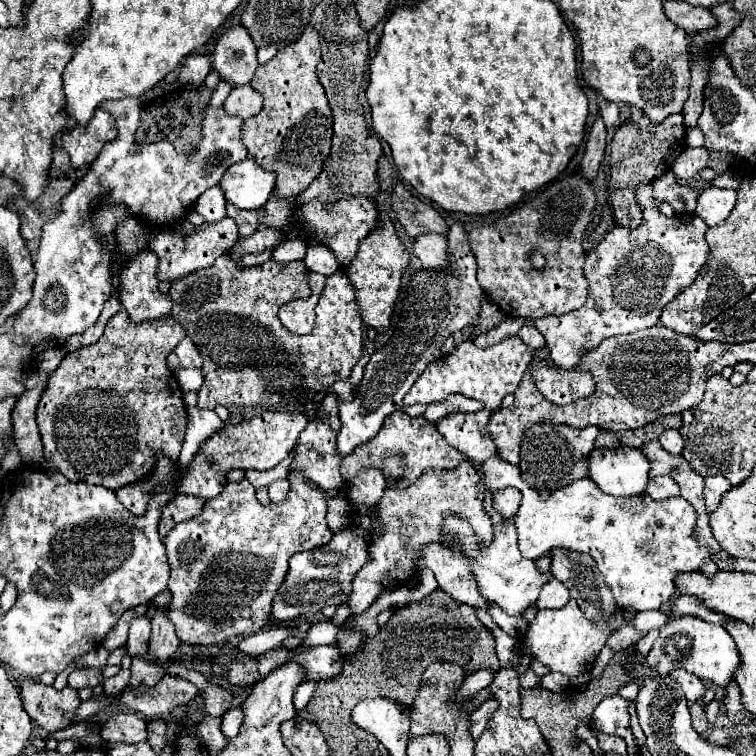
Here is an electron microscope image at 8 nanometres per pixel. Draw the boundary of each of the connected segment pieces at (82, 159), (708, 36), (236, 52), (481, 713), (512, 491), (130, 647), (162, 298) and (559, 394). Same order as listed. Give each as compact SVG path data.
M97 110L87 126L77 124L67 128L61 138L63 150L71 156L71 164L75 168L89 166L99 156L103 144L117 138L115 118L105 110Z
M723 2L715 8L711 8L711 12L715 14L719 26L713 30L705 30L697 36L693 36L693 44L703 44L703 42L715 42L715 40L723 40L727 38L735 26L739 26L741 22L741 14L737 14L731 6L731 2Z
M231 28L219 38L211 66L221 80L233 86L245 86L253 80L259 66L257 48L245 28Z
M490 696L470 717L469 734L477 739L487 727L491 714L497 709L497 701Z
M503 488L493 492L493 506L505 518L513 518L517 514L519 504L521 504L521 492L517 488Z
M137 616L131 620L131 628L129 628L129 640L127 640L127 654L129 656L137 656L137 654L145 654L147 646L149 646L149 638L151 638L151 630L149 630L151 622L147 616Z
M141 250L133 262L121 270L119 300L129 312L133 322L143 322L149 318L159 318L171 312L171 298L161 294L157 288L157 256L151 250Z
M547 346L533 352L531 376L535 380L537 390L549 402L555 402L559 406L565 406L577 398L585 398L585 396L593 394L593 390L595 390L591 372L583 372L583 370L579 370L579 366L573 366L571 370L559 368L549 358Z

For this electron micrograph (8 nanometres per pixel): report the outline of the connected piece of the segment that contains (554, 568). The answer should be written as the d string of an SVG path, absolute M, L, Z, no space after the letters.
M563 548L561 550L551 550L551 552L553 552L553 560L551 560L551 572L553 572L553 576L569 588L571 598L581 606L581 610L585 610L585 616L591 622L599 622L601 616L611 618L619 610L617 604L613 602L613 594L609 590L609 586L605 586L603 574L597 570L597 566L595 566L595 562L593 562L591 556L577 554L577 552L563 550Z

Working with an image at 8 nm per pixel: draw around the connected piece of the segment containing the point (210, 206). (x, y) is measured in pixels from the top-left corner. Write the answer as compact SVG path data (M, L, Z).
M213 186L211 190L205 190L197 204L195 210L207 220L207 222L217 222L226 217L226 199L223 196L221 186Z

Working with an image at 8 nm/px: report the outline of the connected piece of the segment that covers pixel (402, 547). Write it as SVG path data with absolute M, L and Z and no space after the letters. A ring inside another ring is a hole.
M461 462L455 470L425 470L421 478L417 478L417 482L405 490L385 490L383 498L377 504L377 516L383 520L385 528L381 534L375 534L371 530L371 560L353 578L353 592L347 600L351 612L365 612L381 592L407 584L409 570L417 568L415 564L419 550L429 542L441 542L441 520L445 512L455 512L461 518L469 520L479 542L487 546L493 540L493 522L483 510L485 490L487 488L483 484L481 466L475 466L471 462Z

